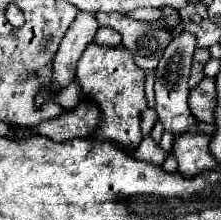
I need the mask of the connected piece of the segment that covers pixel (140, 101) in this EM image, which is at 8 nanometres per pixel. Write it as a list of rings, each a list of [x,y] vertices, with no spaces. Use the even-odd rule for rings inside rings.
[[[90,43],[86,51],[82,53],[78,61],[78,83],[86,97],[94,101],[100,111],[104,113],[104,119],[100,127],[96,129],[94,137],[114,141],[122,145],[124,149],[134,149],[142,141],[140,133],[140,113],[146,109],[146,97],[144,97],[144,77],[146,73],[134,65],[134,59],[130,57],[130,51],[122,45],[118,47],[102,47],[96,43]]]

